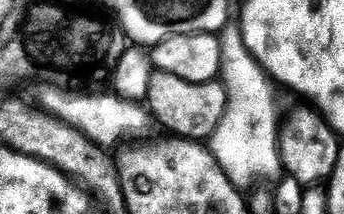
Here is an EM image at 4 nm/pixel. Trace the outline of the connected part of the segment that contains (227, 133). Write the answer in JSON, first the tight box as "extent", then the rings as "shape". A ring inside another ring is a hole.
{"extent":[209,24,284,192],"shape":[[[228,24],[218,39],[223,53],[221,81],[227,89],[227,111],[209,139],[211,155],[221,164],[231,183],[244,192],[258,182],[278,183],[284,173],[283,161],[279,158],[281,113],[275,107],[269,75],[247,50],[242,25]]]}

